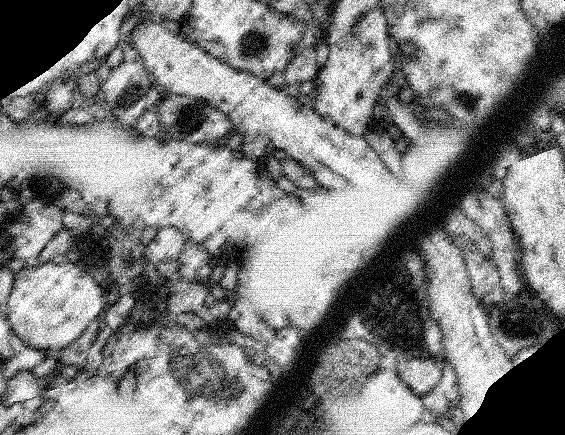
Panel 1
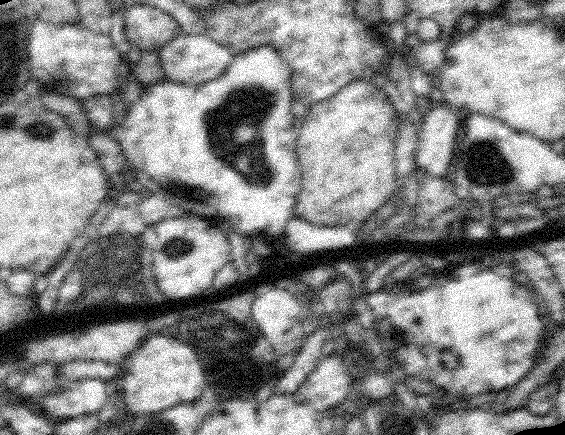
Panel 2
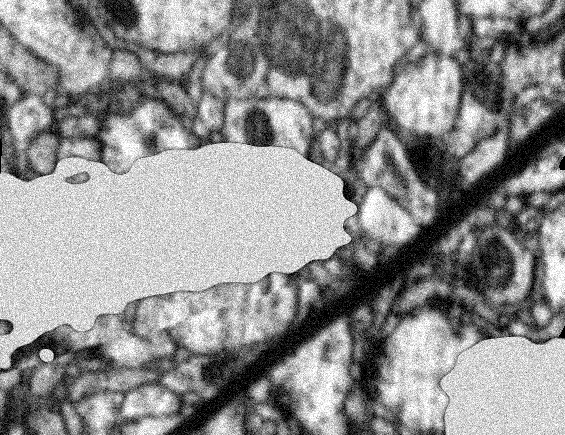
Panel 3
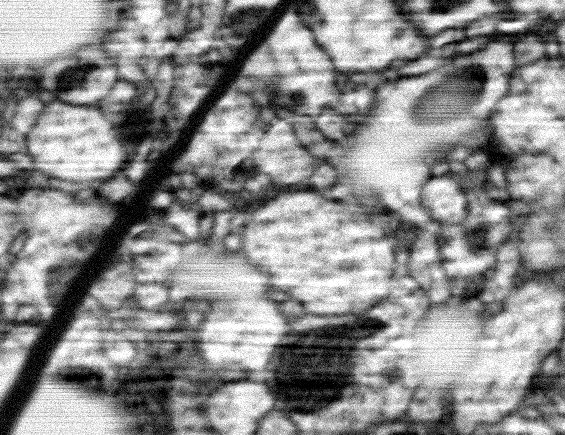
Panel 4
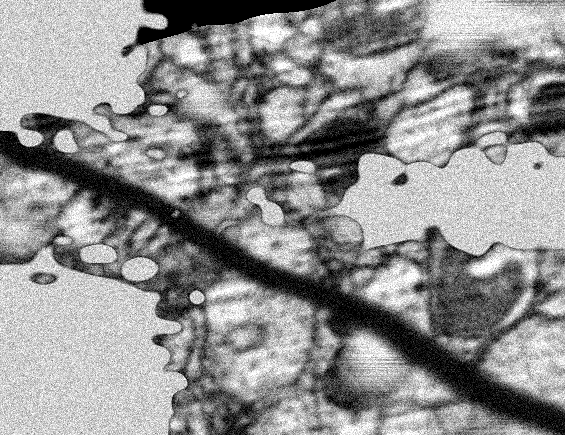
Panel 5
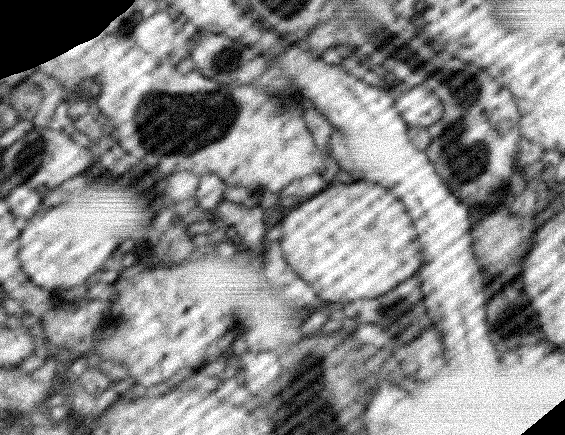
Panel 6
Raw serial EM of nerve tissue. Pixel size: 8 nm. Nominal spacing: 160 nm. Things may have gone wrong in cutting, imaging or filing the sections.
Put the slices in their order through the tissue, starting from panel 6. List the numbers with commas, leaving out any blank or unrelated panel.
6, 1, 4, 3, 2, 5

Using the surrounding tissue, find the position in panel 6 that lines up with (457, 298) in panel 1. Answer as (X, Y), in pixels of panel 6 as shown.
(465, 302)

